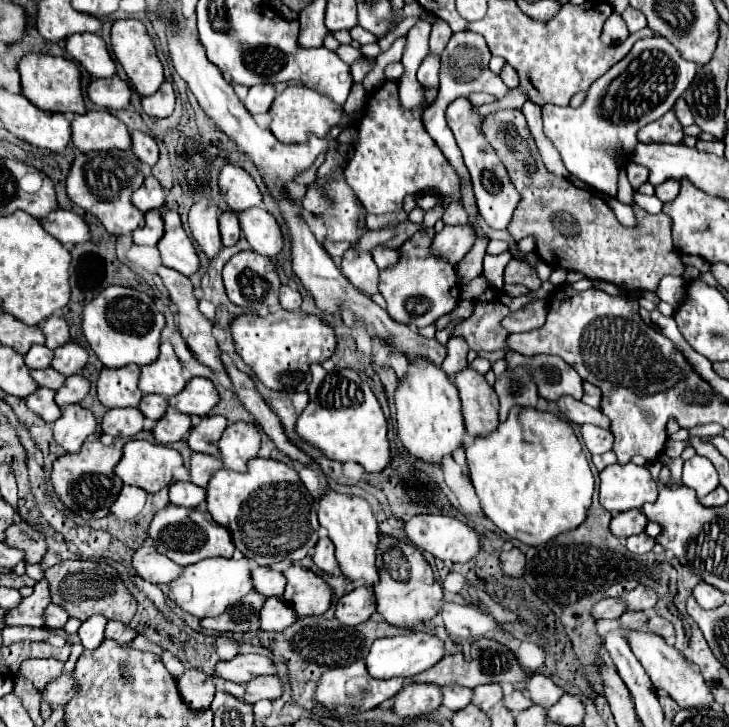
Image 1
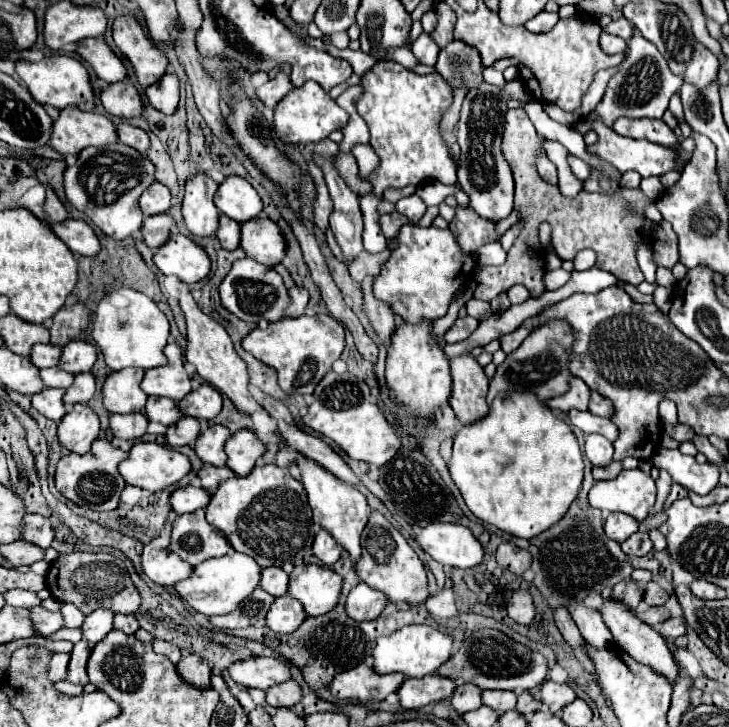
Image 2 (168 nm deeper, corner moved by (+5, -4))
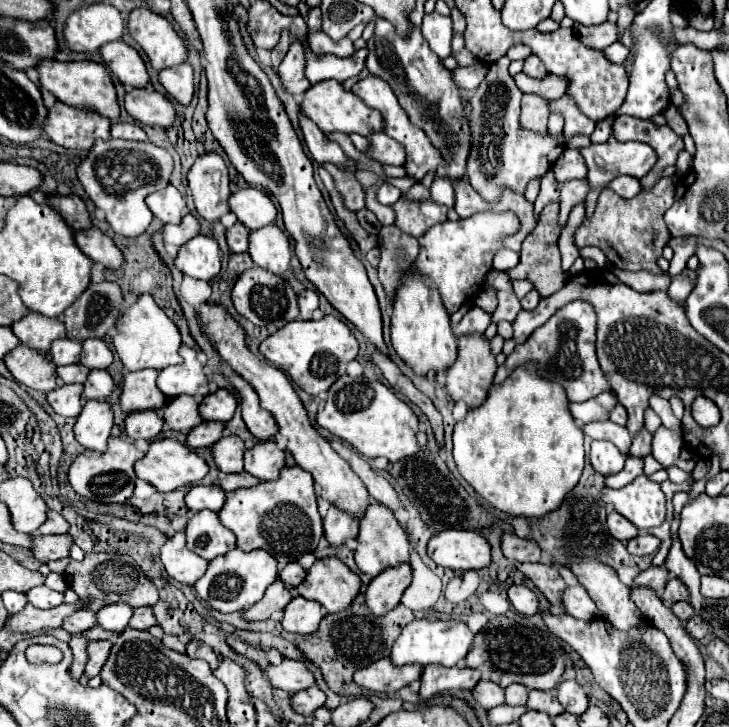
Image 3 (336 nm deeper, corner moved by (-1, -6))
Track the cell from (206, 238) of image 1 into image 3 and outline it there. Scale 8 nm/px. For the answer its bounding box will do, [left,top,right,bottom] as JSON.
[188,152,228,222]

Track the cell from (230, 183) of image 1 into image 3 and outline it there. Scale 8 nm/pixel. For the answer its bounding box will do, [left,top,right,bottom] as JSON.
[228,186,276,230]

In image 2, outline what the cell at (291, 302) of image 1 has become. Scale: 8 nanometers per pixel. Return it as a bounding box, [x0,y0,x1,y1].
[286,286,310,318]

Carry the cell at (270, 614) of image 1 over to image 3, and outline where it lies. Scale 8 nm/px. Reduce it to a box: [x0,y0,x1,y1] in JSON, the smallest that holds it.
[280,596,322,634]

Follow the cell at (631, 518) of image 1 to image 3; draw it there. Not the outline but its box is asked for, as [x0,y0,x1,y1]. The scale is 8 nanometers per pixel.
[608,510,640,542]

